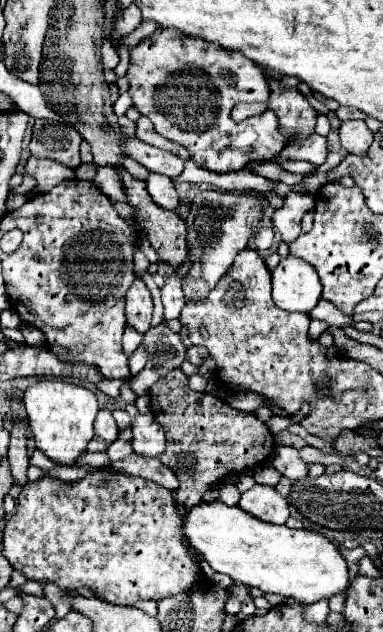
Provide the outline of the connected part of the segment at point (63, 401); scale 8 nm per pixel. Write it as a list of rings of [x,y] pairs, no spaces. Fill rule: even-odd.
[[[39,379],[25,391],[23,403],[29,415],[35,449],[45,453],[57,465],[75,465],[79,455],[87,451],[87,443],[93,439],[93,419],[99,411],[95,393],[65,381]]]

